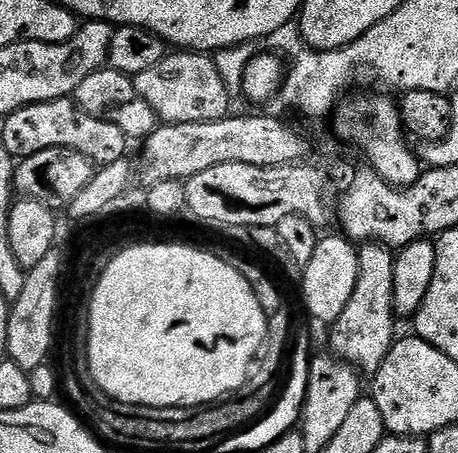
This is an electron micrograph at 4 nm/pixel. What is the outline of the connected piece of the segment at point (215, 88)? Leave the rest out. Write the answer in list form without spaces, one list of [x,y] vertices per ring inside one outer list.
[[[176,50],[165,55],[158,66],[142,70],[135,76],[136,89],[155,110],[157,117],[167,124],[185,124],[194,121],[218,121],[229,115],[230,89],[222,82],[218,66],[211,55],[191,50]]]

